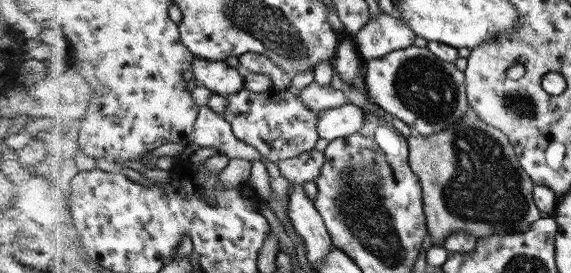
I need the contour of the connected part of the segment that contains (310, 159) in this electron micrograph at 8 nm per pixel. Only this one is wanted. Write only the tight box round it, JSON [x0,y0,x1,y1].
[278,148,325,184]

